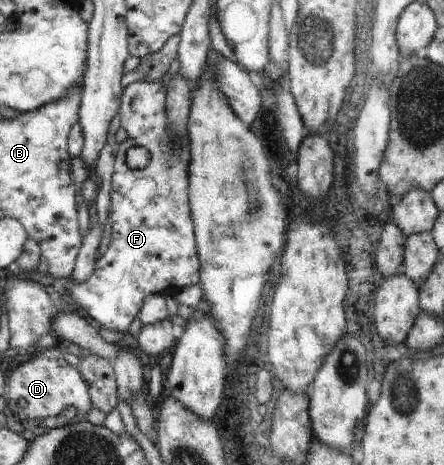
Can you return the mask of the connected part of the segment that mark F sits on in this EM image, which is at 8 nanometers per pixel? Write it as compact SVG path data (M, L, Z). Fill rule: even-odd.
M162 82L130 83L128 86L125 86L122 91L118 113L120 126L125 129L128 136L124 142L120 143L119 150L114 153L115 163L114 173L112 175L111 203L109 208L109 219L111 219L111 241L107 247L107 251L103 253L101 258L96 260L96 268L93 270L91 277L89 277L84 284L76 284L72 281L72 277L69 277L69 280L72 282L69 289L71 297L73 297L77 304L85 309L85 311L87 311L87 313L97 321L97 323L100 323L104 327L107 335L109 331L121 331L121 333L123 333L123 331L128 331L131 322L140 312L145 296L148 296L149 294L166 295L171 291L173 293L178 293L183 288L200 285L200 259L197 255L194 223L188 204L188 167L190 164L189 145L188 143L182 144L178 135L170 128L170 121L167 119L168 115L166 114L166 87ZM137 145L146 147L147 151L152 155L151 161L142 170L131 169L125 161L125 152L129 147L137 147Z

